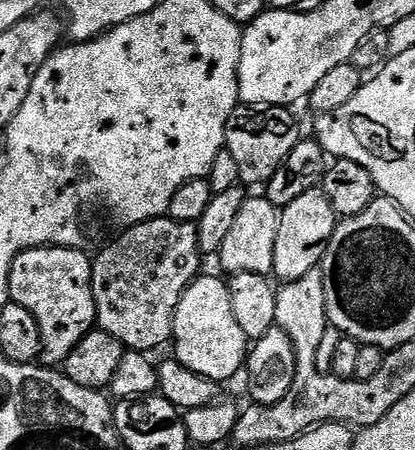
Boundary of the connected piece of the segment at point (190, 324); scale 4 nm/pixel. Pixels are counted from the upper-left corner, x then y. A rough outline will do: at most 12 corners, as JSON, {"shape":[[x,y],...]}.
{"shape":[[193,280],[175,309],[171,347],[221,385],[251,343],[228,282]]}

